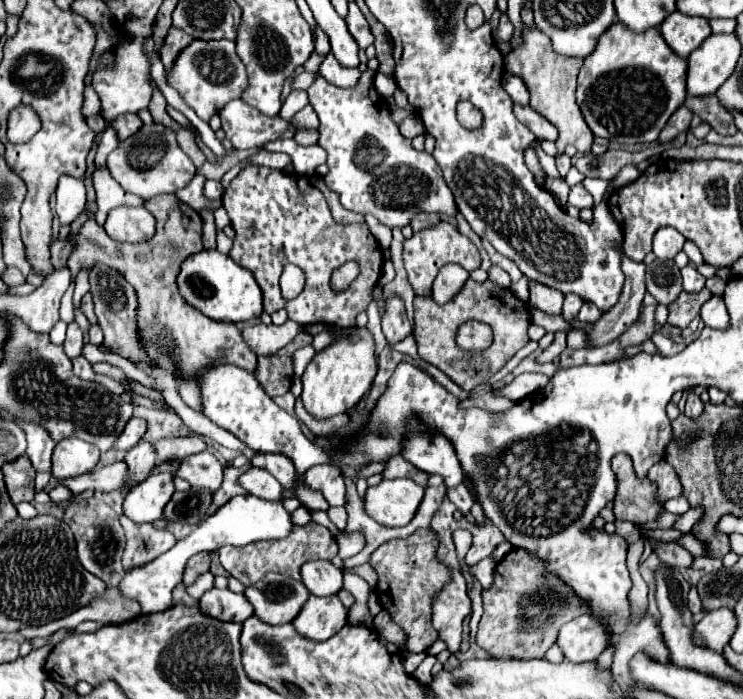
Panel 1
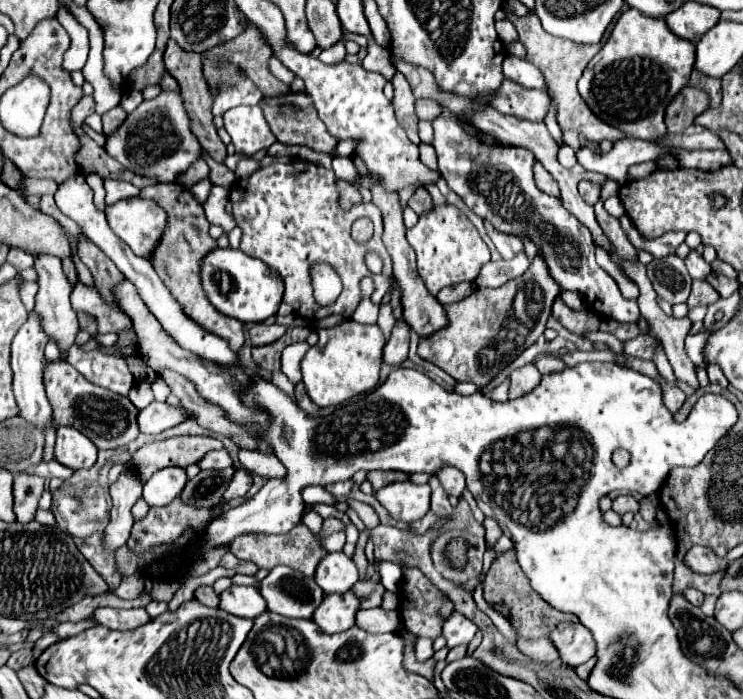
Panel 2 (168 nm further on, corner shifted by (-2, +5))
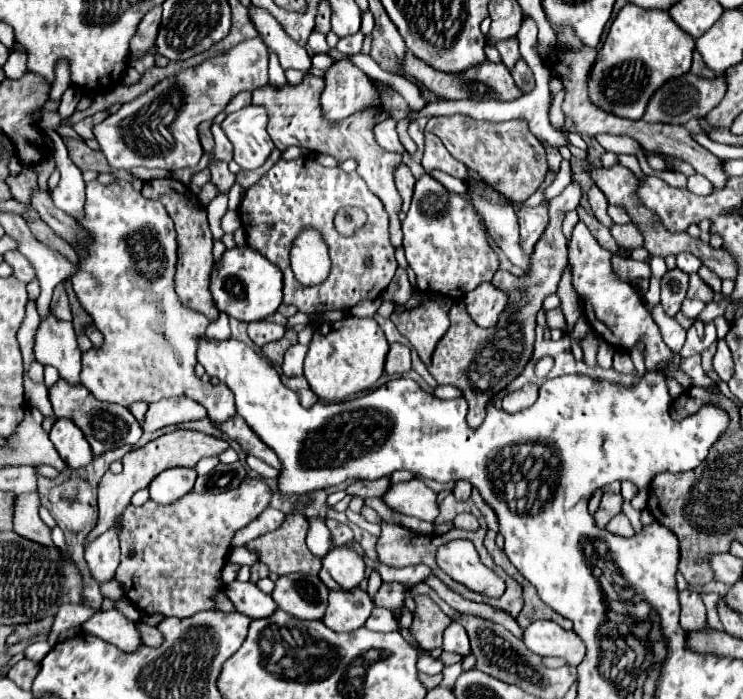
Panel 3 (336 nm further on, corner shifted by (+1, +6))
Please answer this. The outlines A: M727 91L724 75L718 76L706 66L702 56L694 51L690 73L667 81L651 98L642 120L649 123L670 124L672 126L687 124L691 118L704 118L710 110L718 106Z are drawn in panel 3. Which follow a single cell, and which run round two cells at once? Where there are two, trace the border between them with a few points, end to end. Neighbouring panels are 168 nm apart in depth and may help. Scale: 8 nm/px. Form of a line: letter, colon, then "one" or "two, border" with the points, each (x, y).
A: two, border (690, 73), (704, 78), (718, 77)

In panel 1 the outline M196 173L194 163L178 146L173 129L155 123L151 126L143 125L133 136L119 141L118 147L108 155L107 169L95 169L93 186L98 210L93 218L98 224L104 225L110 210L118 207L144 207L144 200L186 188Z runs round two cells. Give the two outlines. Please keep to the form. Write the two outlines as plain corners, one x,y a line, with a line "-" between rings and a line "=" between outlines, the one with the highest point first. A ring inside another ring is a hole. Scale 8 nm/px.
155,123
143,125
133,136
119,141
118,147
108,155
107,170
125,192
145,200
186,188
197,173
192,160
178,146
173,129
=
95,169
93,186
96,191
97,209
93,218
98,224
106,223
110,210
118,207
144,207
144,200
135,194
125,192
122,186
112,178
107,169

